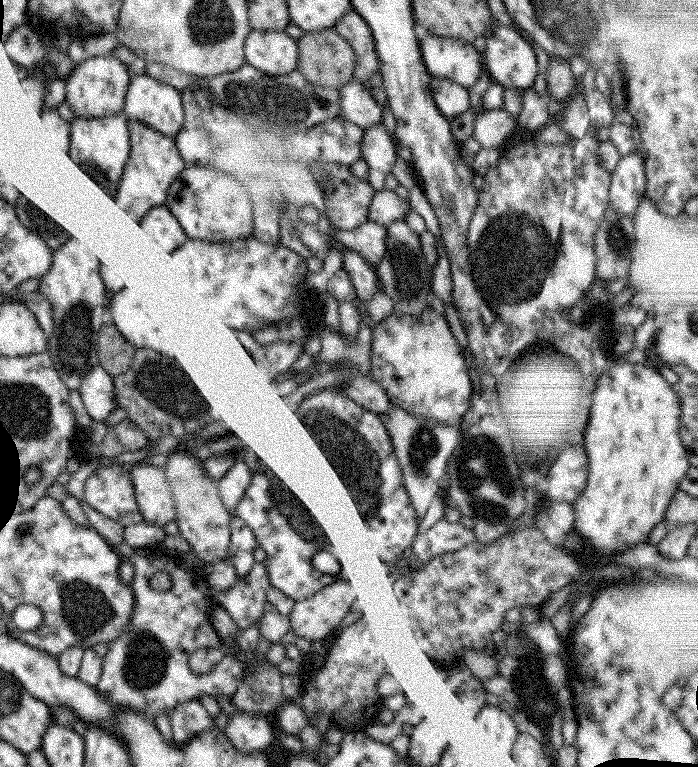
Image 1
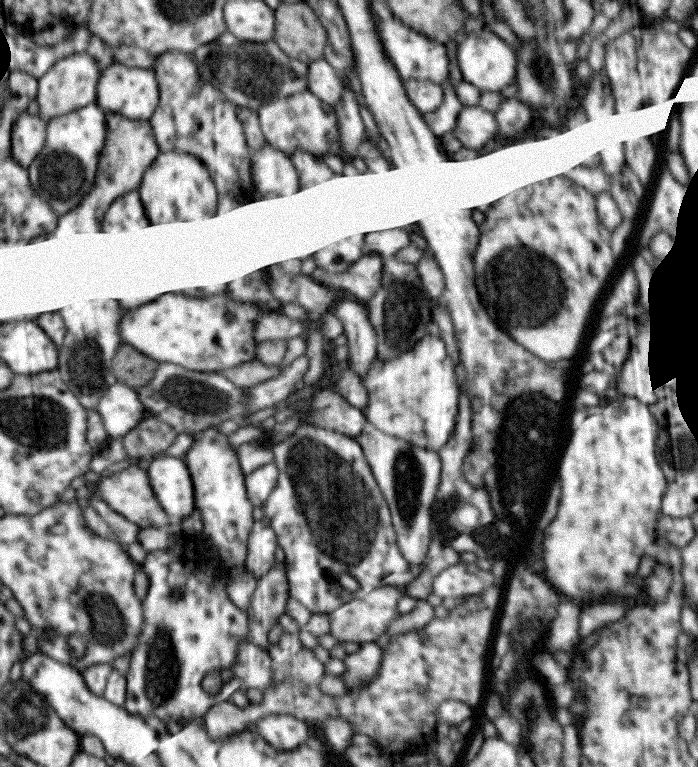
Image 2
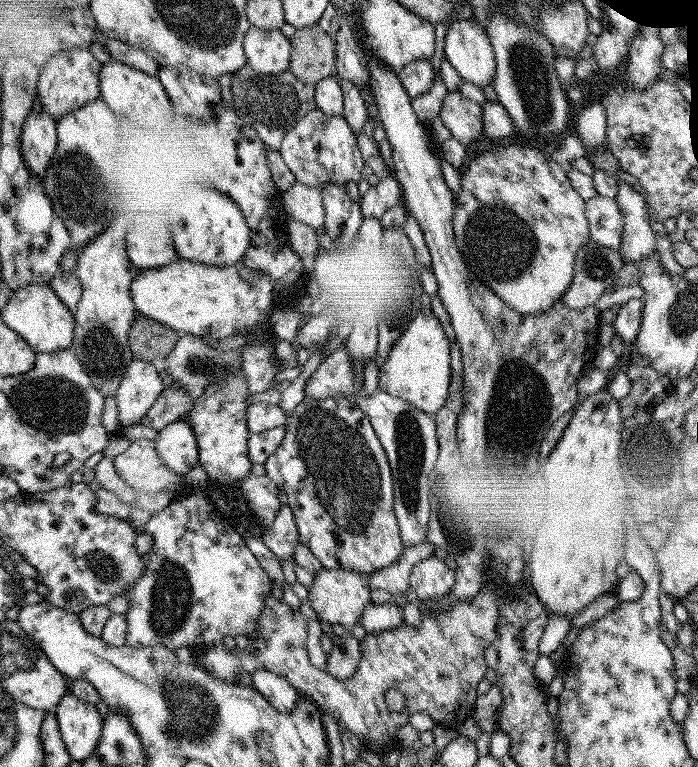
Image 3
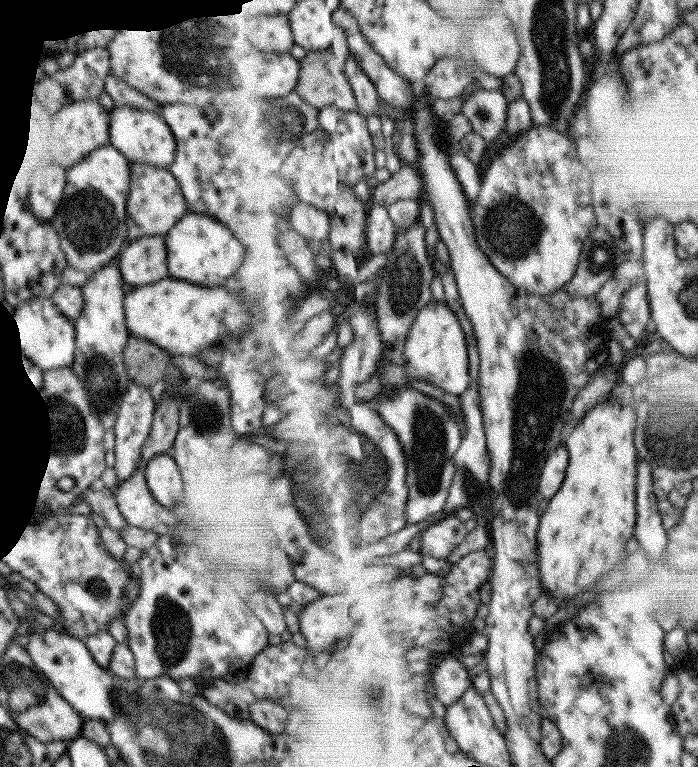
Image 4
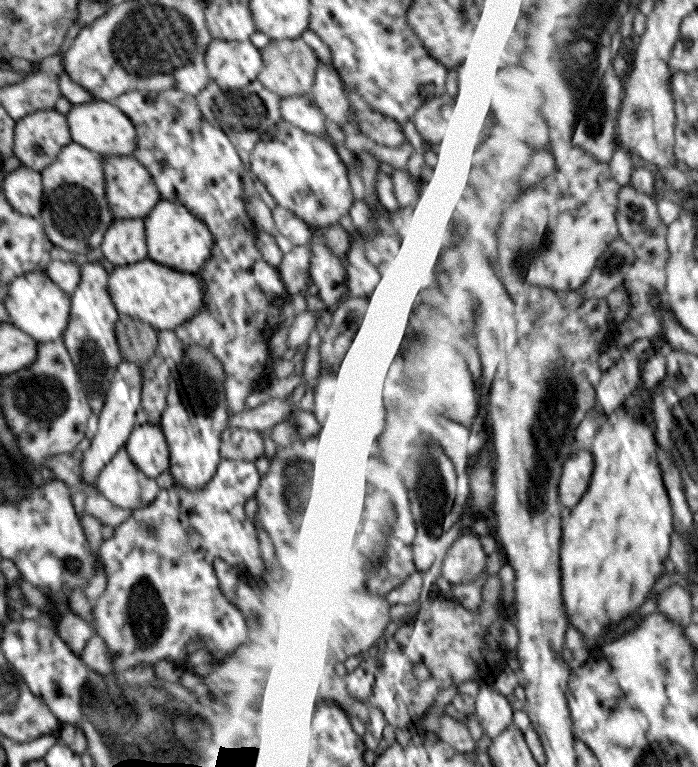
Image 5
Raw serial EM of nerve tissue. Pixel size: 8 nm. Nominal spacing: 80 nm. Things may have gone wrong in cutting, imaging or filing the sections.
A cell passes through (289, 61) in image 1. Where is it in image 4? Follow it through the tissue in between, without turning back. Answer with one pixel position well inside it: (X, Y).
(272, 76)

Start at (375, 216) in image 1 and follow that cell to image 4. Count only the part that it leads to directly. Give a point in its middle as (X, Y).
(407, 183)

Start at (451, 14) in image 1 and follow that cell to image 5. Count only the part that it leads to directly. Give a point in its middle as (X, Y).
(454, 26)

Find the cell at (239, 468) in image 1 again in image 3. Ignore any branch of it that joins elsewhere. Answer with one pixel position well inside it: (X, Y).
(262, 446)

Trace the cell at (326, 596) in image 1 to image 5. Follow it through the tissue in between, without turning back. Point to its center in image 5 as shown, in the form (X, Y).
(354, 622)

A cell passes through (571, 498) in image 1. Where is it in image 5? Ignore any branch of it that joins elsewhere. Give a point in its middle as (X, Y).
(576, 477)

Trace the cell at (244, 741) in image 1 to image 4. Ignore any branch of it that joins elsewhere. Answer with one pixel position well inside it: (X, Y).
(271, 716)

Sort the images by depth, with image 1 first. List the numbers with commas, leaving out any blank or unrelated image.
1, 2, 3, 4, 5

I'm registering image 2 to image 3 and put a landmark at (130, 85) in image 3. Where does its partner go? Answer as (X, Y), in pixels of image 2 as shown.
(122, 84)

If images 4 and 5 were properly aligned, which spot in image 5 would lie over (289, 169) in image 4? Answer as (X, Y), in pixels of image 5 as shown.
(255, 161)

